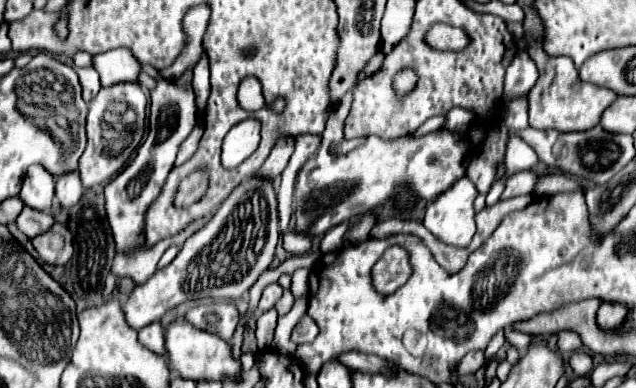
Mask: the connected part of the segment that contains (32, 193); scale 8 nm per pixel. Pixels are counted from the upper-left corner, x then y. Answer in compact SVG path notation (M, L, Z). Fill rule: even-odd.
M40 164L30 166L24 176L20 198L22 202L26 202L26 206L34 210L50 212L52 198L54 198L54 176Z

